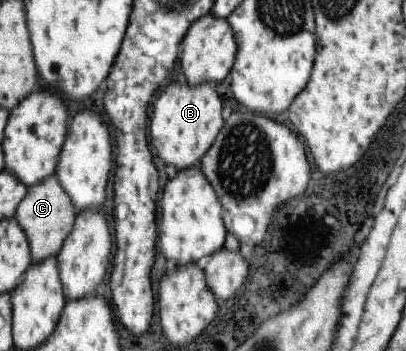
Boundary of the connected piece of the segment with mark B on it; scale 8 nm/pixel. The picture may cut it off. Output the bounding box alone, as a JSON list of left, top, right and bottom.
[147,82,222,169]

